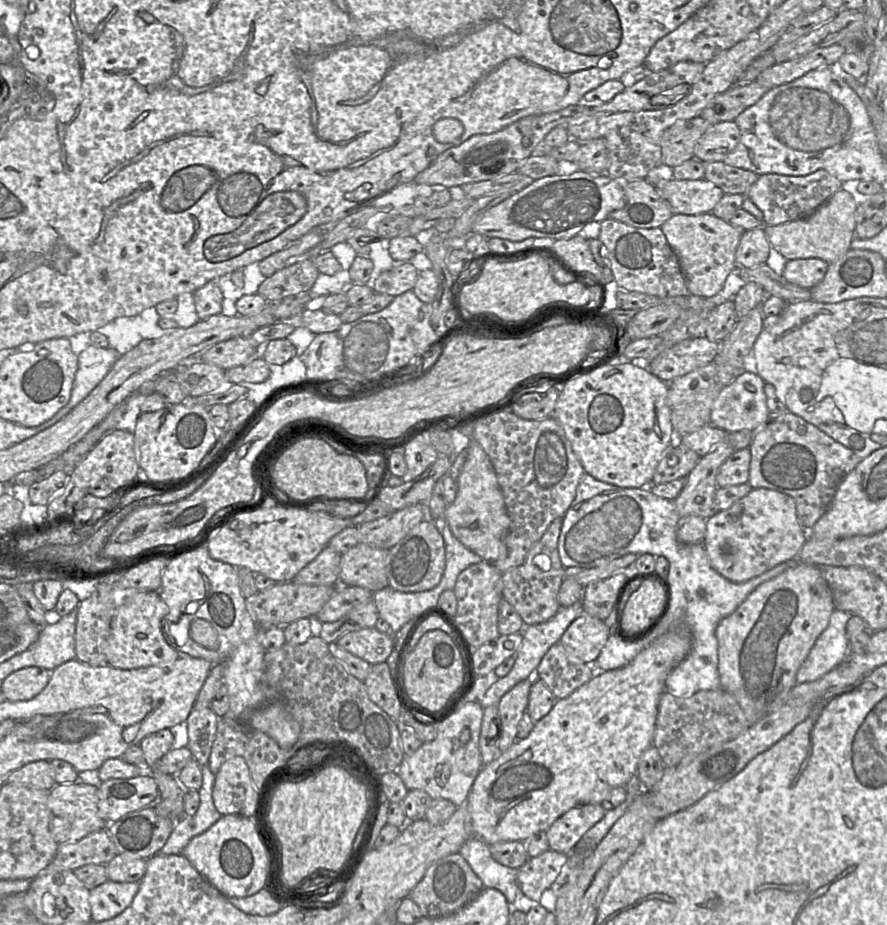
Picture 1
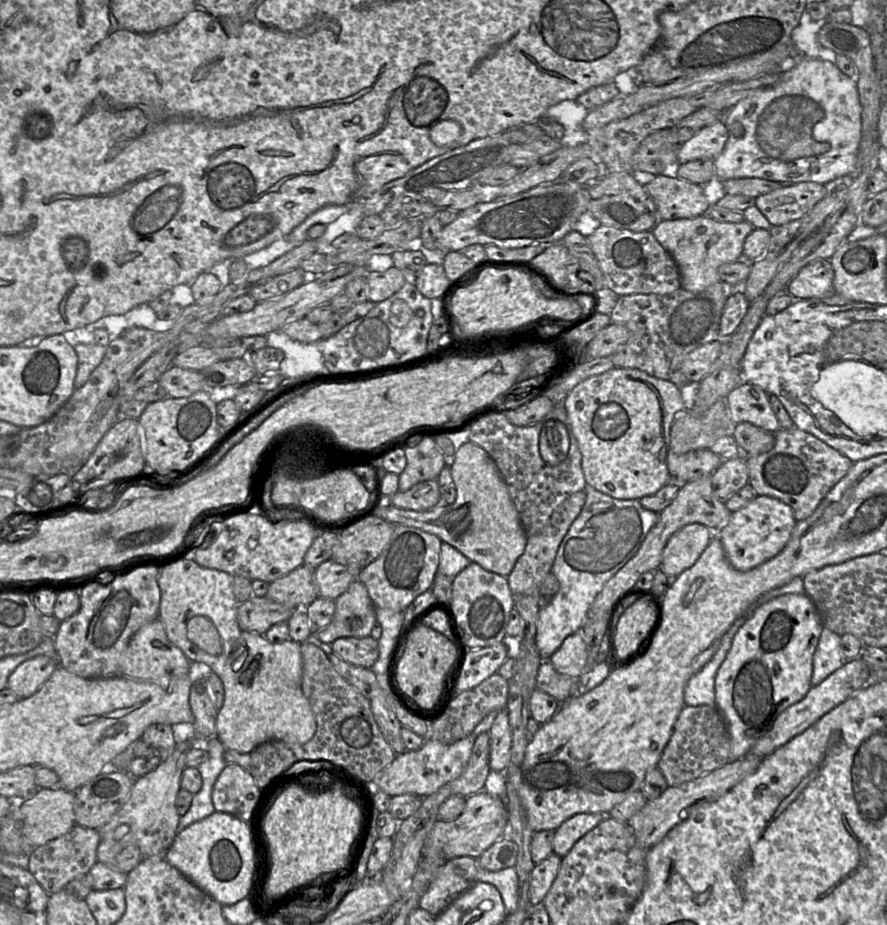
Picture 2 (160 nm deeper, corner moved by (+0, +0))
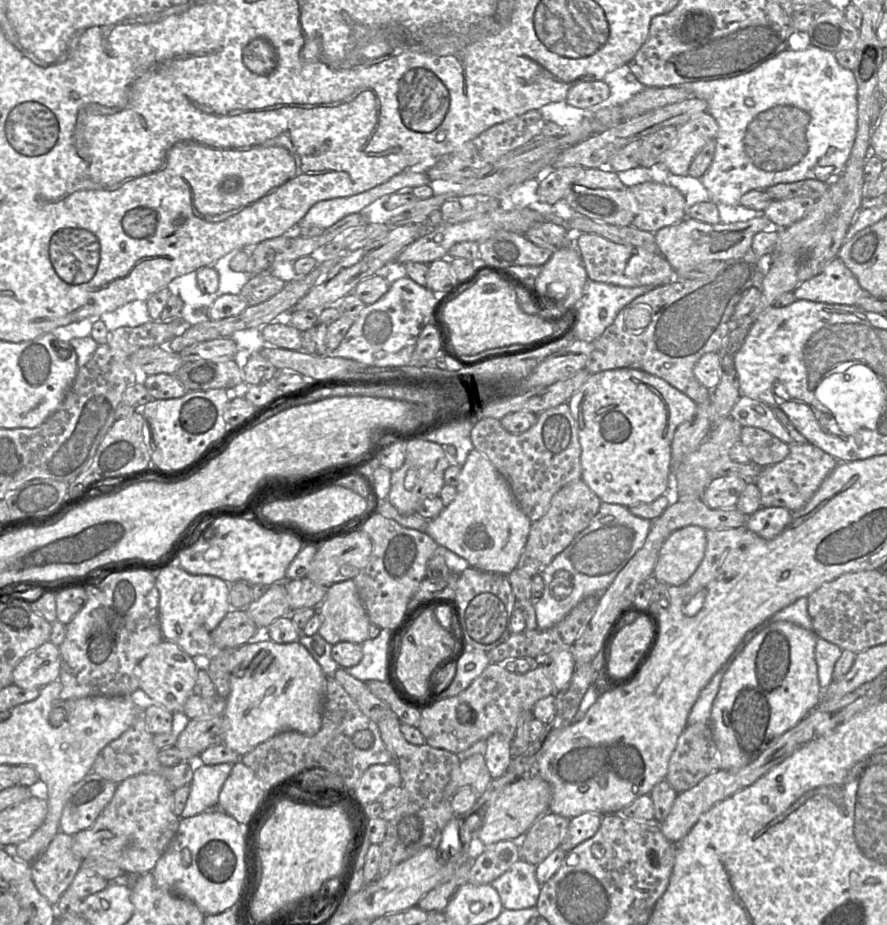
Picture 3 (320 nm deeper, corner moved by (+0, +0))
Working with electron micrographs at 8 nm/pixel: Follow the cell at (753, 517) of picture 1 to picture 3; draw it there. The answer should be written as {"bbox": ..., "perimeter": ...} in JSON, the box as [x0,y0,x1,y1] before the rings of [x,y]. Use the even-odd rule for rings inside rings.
{"bbox":[745,507,792,540],"perimeter":[[[760,507],[747,516],[745,528],[765,540],[779,535],[791,522],[792,512],[784,507]]]}

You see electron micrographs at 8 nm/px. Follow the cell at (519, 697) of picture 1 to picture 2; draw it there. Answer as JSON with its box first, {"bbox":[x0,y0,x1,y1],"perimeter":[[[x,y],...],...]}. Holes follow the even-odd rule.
{"bbox":[489,710,512,772],"perimeter":[[[501,710],[489,731],[490,755],[489,766],[491,771],[505,772],[510,761],[512,746],[512,730],[507,711]]]}

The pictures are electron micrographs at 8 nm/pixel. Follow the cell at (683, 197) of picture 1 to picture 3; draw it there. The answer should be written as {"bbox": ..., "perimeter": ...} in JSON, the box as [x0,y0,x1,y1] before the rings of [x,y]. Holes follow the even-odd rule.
{"bbox":[629,182,686,233],"perimeter":[[[643,182],[629,191],[634,198],[631,226],[639,230],[655,233],[686,218],[686,199],[670,184]]]}

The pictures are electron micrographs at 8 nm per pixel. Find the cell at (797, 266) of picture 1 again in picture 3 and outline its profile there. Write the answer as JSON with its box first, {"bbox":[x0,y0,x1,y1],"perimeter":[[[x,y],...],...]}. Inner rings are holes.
{"bbox":[794,258,871,306],"perimeter":[[[840,258],[830,261],[818,275],[800,284],[794,291],[796,300],[856,306],[859,299],[871,296],[861,288],[856,277]]]}

